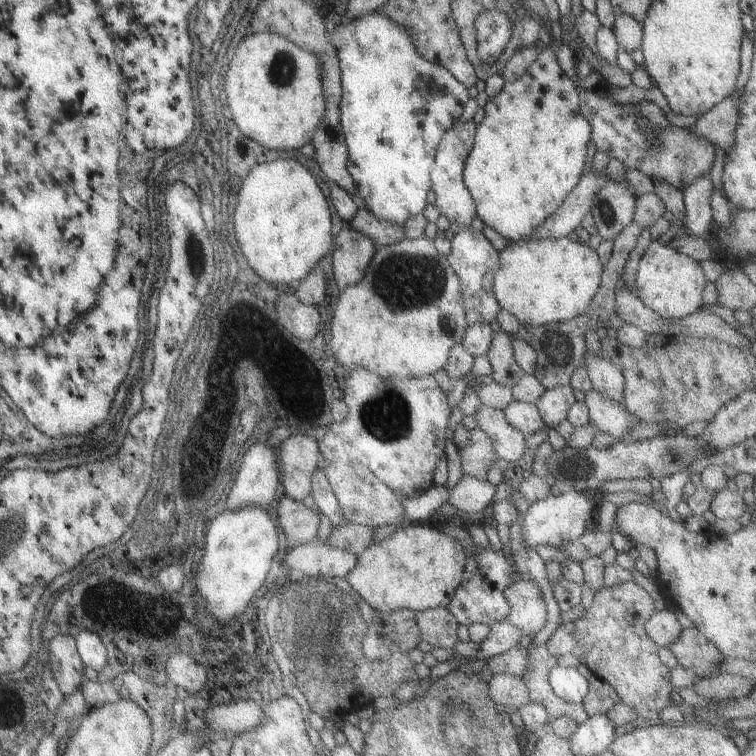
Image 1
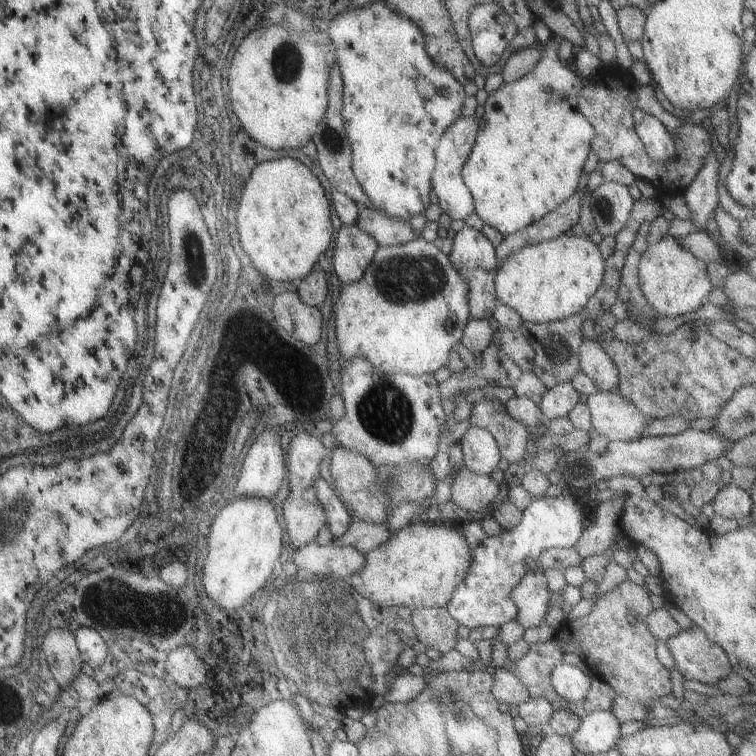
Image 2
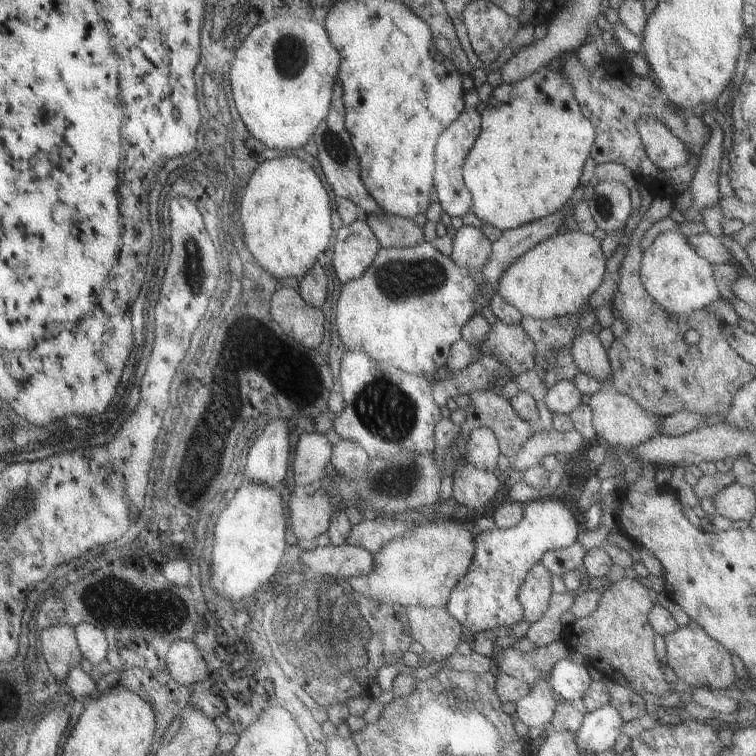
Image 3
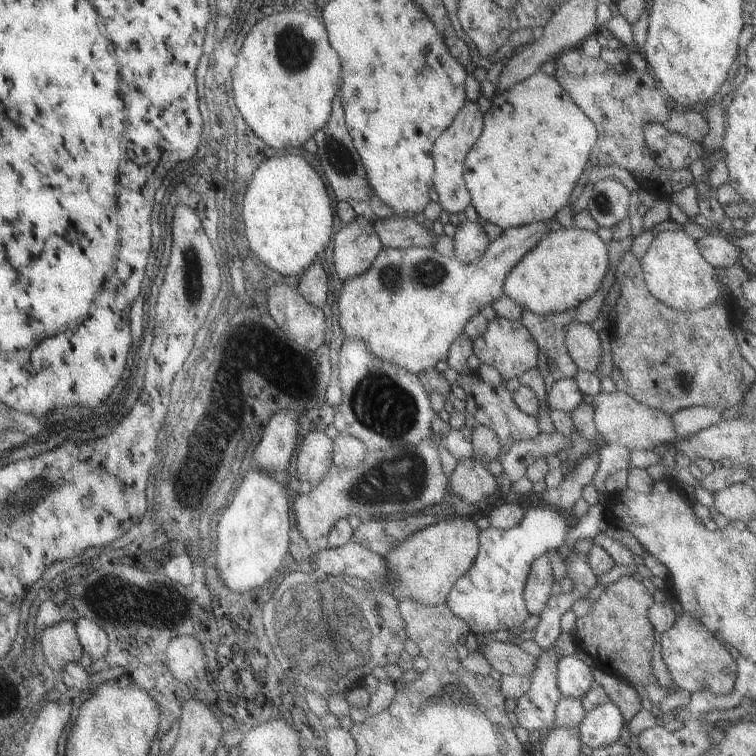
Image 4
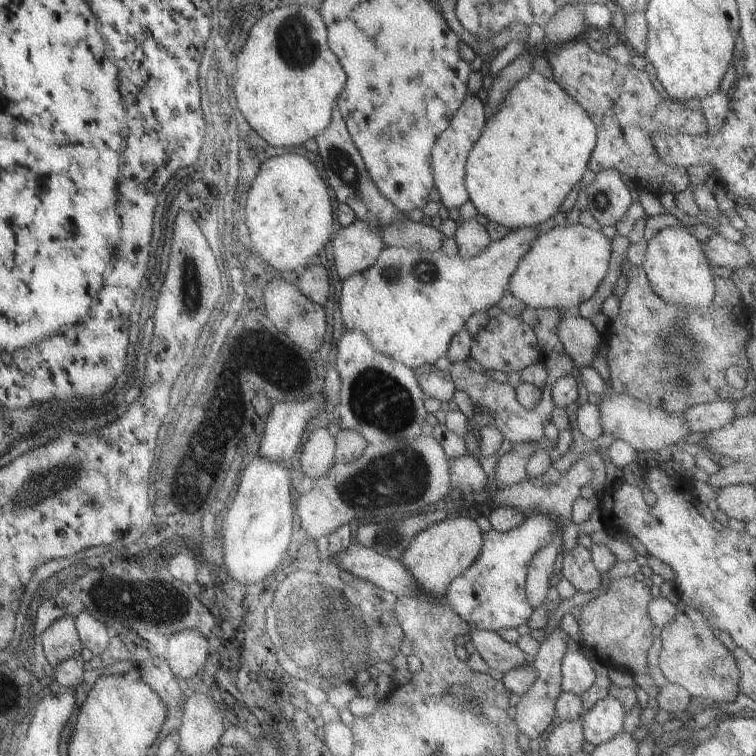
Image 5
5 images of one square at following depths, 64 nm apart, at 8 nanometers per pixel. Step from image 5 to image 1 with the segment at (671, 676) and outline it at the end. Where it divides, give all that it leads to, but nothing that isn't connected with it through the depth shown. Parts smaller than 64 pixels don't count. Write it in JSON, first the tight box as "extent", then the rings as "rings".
{"extent":[668,627,722,678],"rings":[[[697,627],[682,629],[668,649],[676,658],[676,664],[693,671],[699,678],[711,676],[710,672],[722,661],[722,654],[709,642]]]}

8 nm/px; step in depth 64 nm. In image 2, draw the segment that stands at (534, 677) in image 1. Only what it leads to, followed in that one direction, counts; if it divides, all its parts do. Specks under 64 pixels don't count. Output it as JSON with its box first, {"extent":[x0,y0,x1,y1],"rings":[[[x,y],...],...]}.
{"extent":[507,641,585,719],"rings":[[[550,641],[531,643],[527,652],[510,663],[507,670],[511,671],[519,682],[527,689],[530,697],[544,697],[549,701],[551,710],[572,712],[579,719],[585,716],[580,701],[567,702],[558,697],[550,685],[550,672],[561,660],[561,653]]]}

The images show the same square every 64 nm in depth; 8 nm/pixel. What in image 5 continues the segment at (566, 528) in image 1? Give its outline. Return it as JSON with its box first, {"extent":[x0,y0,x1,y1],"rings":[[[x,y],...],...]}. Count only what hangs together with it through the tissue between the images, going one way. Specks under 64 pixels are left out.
{"extent":[444,513,561,632],"rings":[[[541,513],[525,515],[519,526],[505,532],[488,530],[482,532],[482,543],[477,558],[473,564],[456,576],[444,594],[444,601],[450,609],[462,618],[473,629],[496,632],[499,628],[514,628],[525,624],[533,615],[533,609],[525,598],[524,580],[528,569],[529,559],[543,546],[547,545],[554,537],[556,524],[561,524],[555,518]]]}

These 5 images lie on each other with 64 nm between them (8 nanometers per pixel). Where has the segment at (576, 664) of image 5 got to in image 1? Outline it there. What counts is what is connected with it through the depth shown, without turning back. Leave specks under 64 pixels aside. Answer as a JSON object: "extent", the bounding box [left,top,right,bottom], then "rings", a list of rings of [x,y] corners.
{"extent":[547,665,588,703],"rings":[[[555,665],[547,675],[553,694],[568,703],[581,703],[588,691],[587,679],[576,668]]]}

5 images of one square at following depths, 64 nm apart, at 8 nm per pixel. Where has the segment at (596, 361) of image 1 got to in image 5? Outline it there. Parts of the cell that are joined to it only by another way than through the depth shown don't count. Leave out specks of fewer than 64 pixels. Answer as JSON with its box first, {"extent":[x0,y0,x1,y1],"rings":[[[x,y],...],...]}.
{"extent":[556,310,602,367],"rings":[[[560,310],[561,320],[556,331],[564,351],[573,361],[574,366],[589,367],[597,354],[602,335],[599,335],[589,322],[582,319],[576,311]]]}

